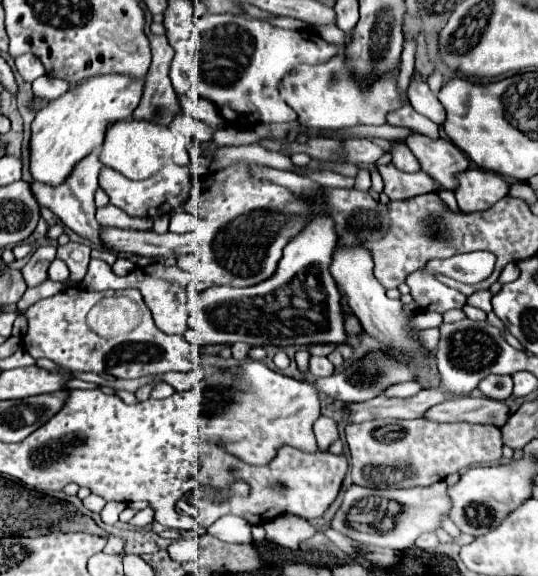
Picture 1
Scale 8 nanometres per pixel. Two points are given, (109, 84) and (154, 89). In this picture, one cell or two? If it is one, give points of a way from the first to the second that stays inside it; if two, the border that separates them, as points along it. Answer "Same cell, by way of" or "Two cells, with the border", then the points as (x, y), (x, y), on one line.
Two cells, with the border (132, 116), (133, 111), (135, 111), (135, 109), (139, 106), (141, 97), (143, 96), (144, 80)

